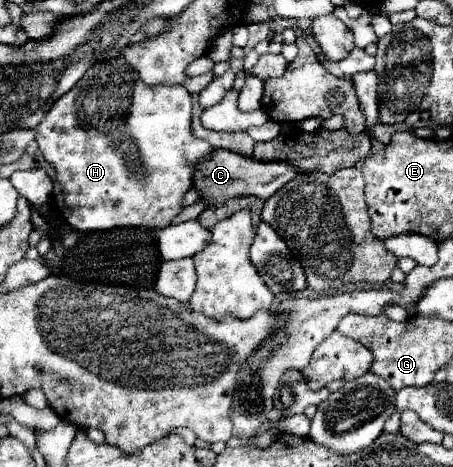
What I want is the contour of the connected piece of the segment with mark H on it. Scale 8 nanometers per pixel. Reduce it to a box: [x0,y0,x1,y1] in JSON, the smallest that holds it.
[36,56,212,232]

